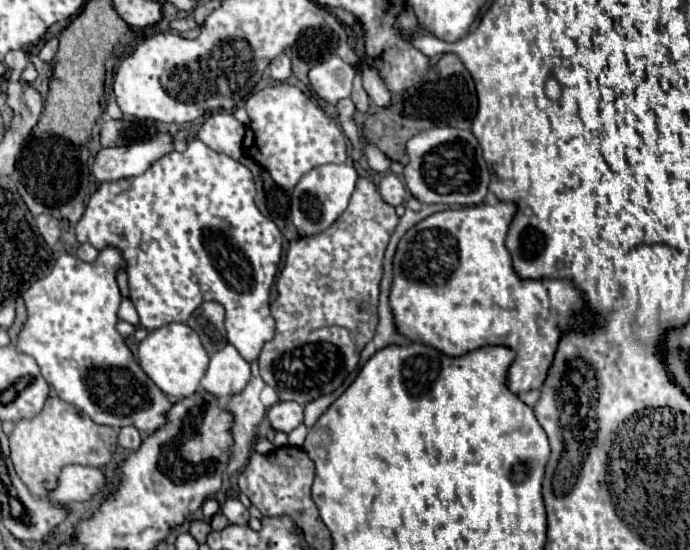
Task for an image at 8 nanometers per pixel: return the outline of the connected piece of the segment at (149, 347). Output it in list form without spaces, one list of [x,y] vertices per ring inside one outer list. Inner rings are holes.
[[[171,322],[157,330],[151,330],[143,342],[139,342],[137,360],[143,372],[171,398],[181,400],[199,390],[199,382],[207,370],[209,356],[199,340],[199,336],[181,322]]]

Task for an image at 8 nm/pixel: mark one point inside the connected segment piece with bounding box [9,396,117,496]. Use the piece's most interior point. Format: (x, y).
(59, 435)

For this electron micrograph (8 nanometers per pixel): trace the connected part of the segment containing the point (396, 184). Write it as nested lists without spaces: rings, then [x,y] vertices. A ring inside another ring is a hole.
[[[387,172],[381,182],[379,182],[379,192],[383,196],[385,202],[389,202],[391,206],[403,204],[405,202],[405,186],[401,182],[401,178],[393,172]]]

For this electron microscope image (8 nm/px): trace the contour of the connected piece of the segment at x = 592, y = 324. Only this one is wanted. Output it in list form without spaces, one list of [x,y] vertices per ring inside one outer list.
[[[513,202],[443,210],[407,230],[393,258],[395,276],[389,304],[393,306],[393,314],[397,314],[397,326],[401,326],[401,334],[411,340],[421,340],[427,346],[441,350],[443,354],[461,356],[487,344],[503,344],[513,348],[517,356],[509,368],[507,382],[511,392],[523,394],[543,386],[563,334],[569,330],[593,332],[597,328],[597,316],[585,302],[583,292],[567,278],[519,278],[513,268],[511,254],[505,246],[505,236],[515,210],[517,206]]]

